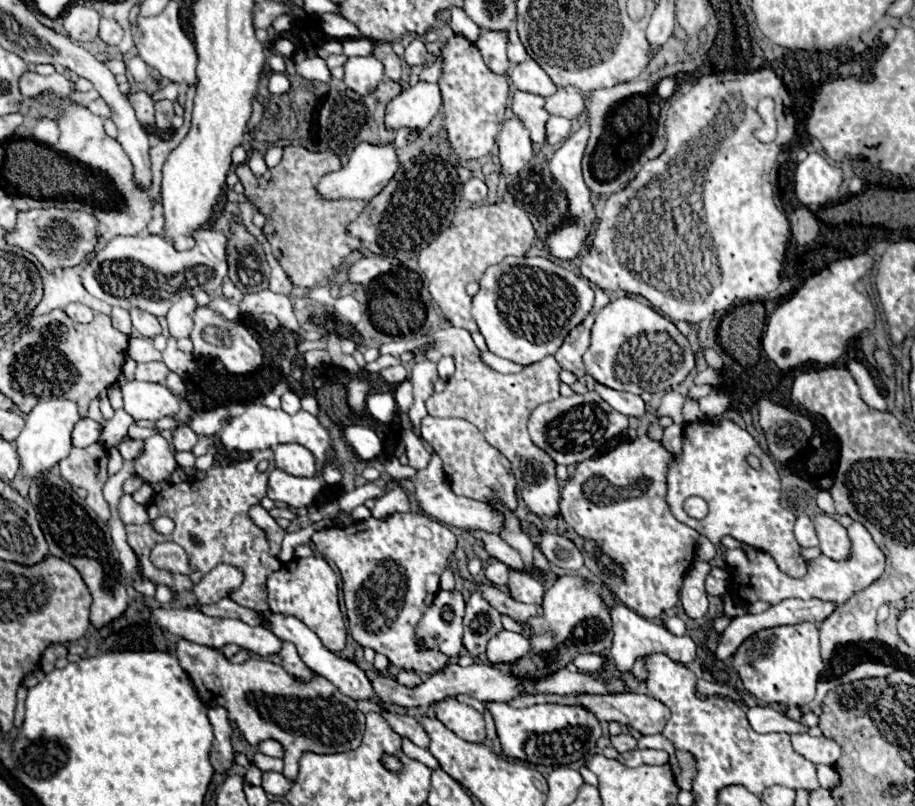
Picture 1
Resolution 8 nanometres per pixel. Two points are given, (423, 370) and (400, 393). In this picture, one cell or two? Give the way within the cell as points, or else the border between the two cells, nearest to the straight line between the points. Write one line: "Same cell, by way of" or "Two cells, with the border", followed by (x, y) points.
Two cells, with the border (408, 379), (411, 381), (414, 392), (414, 404), (412, 405), (412, 408), (409, 410), (408, 415)

